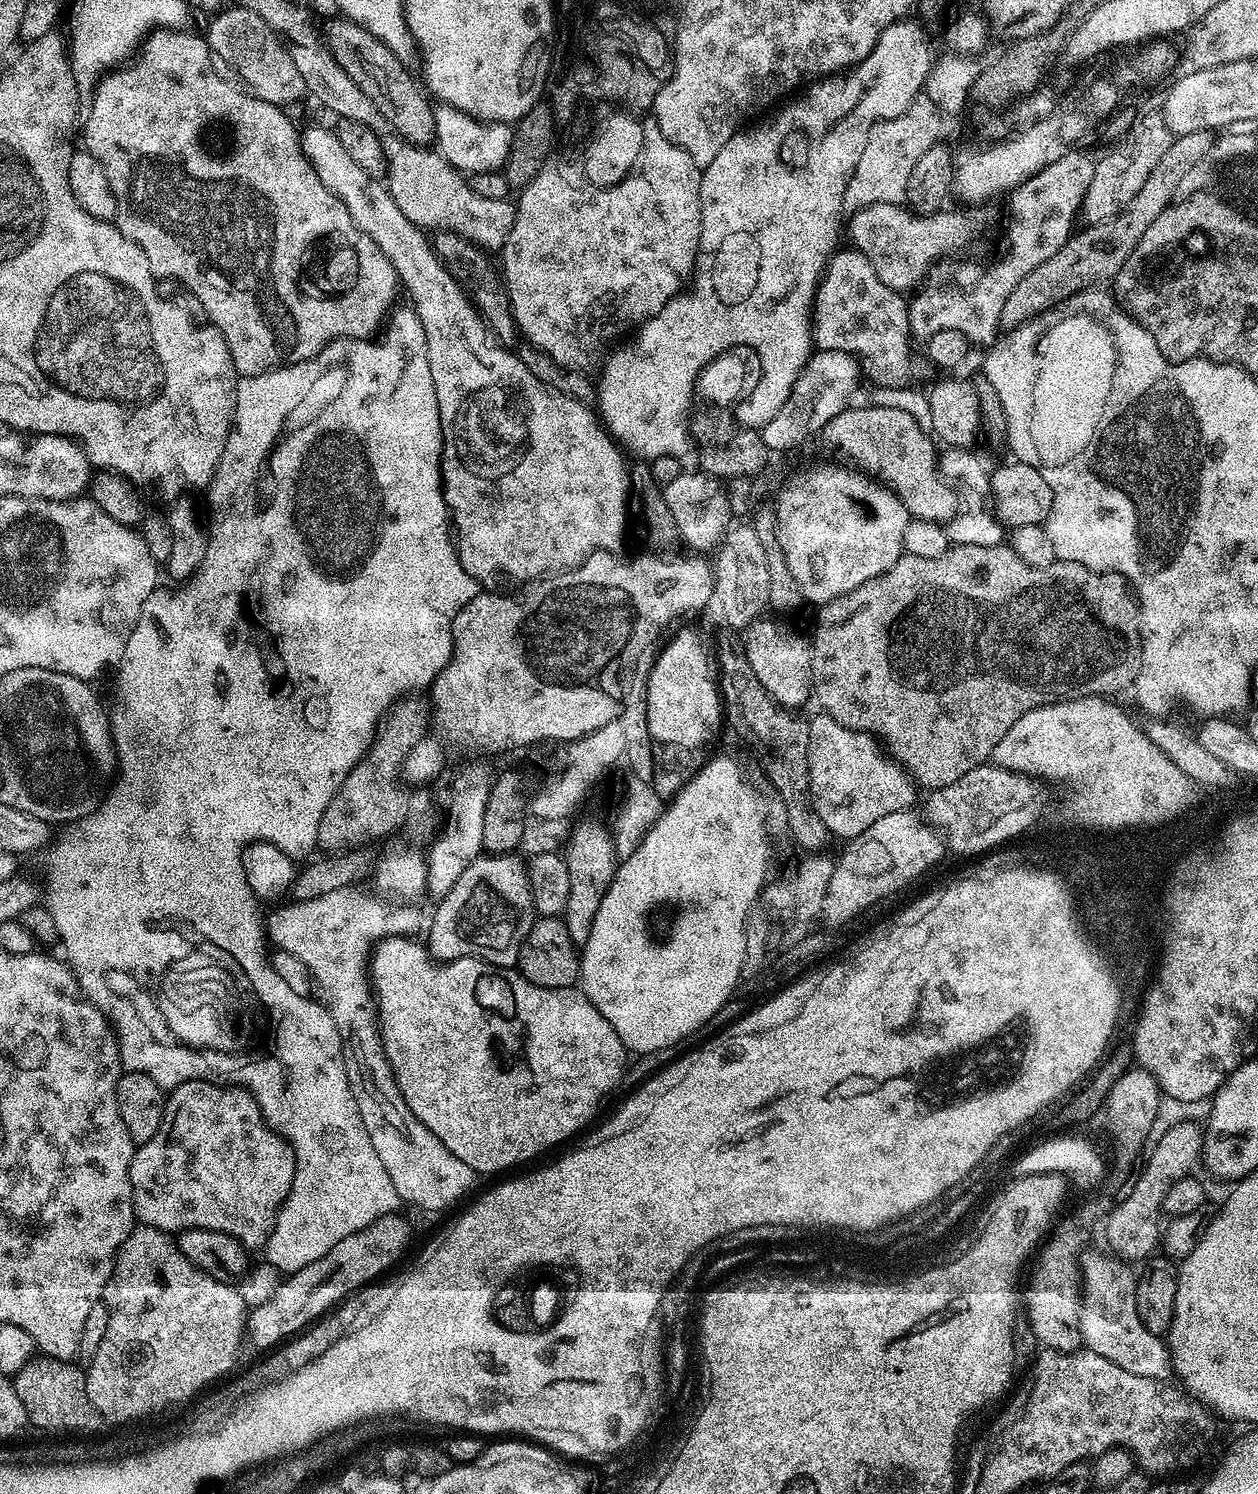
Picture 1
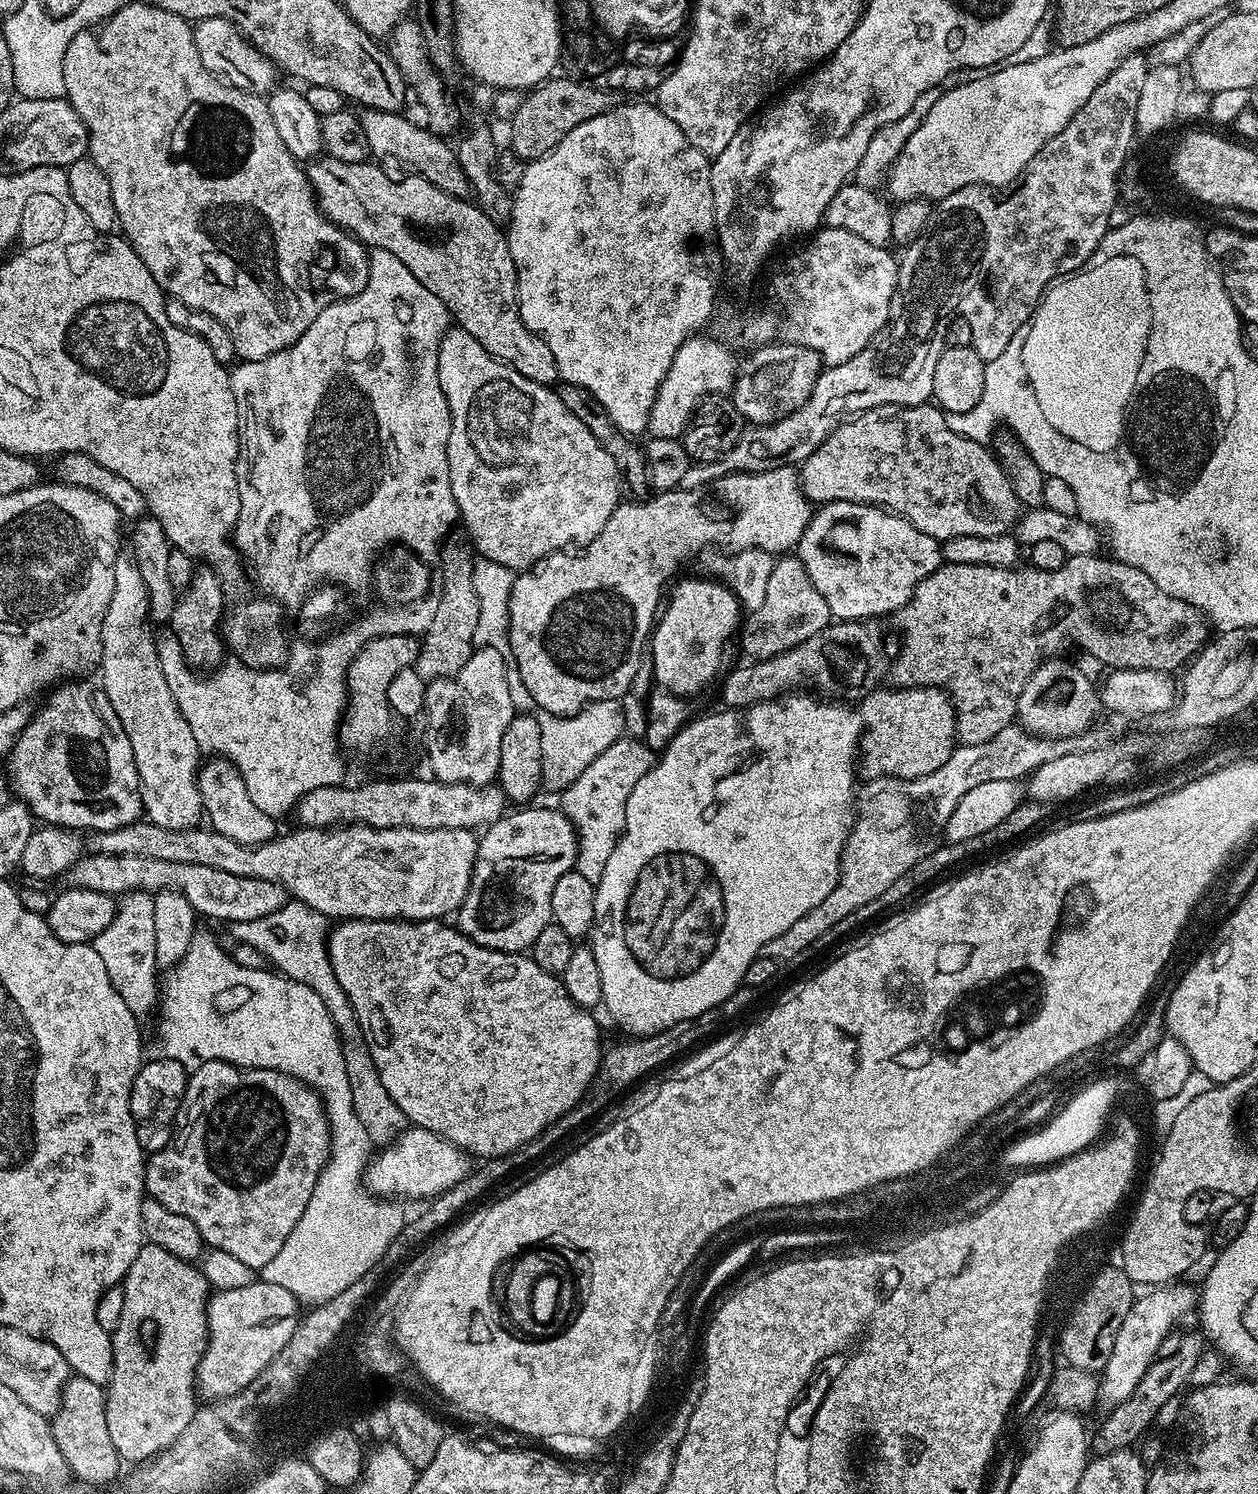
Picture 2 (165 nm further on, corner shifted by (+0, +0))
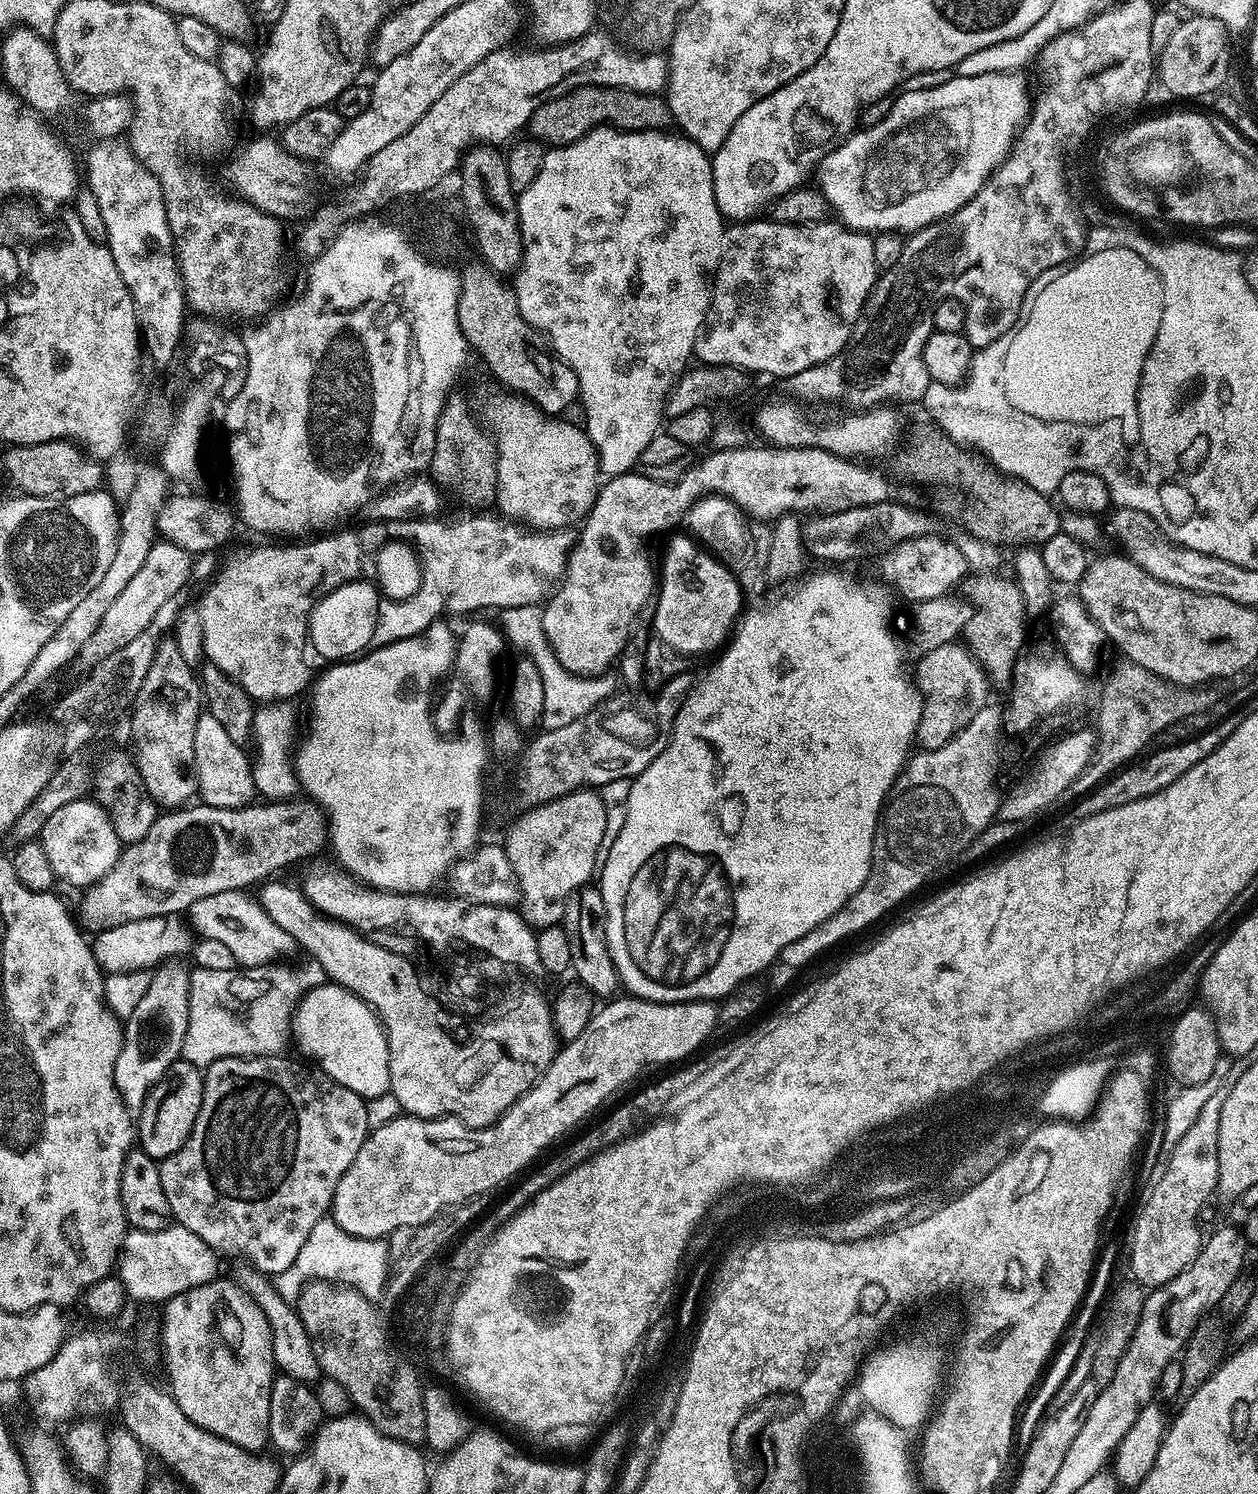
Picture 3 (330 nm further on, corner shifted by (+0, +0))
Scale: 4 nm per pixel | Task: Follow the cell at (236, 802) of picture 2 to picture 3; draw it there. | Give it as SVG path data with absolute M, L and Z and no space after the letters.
M201 713L194 733L194 769L196 771L197 795L201 803L219 809L236 809L253 803L257 795L254 786L251 759L240 744L234 742L213 715Z

